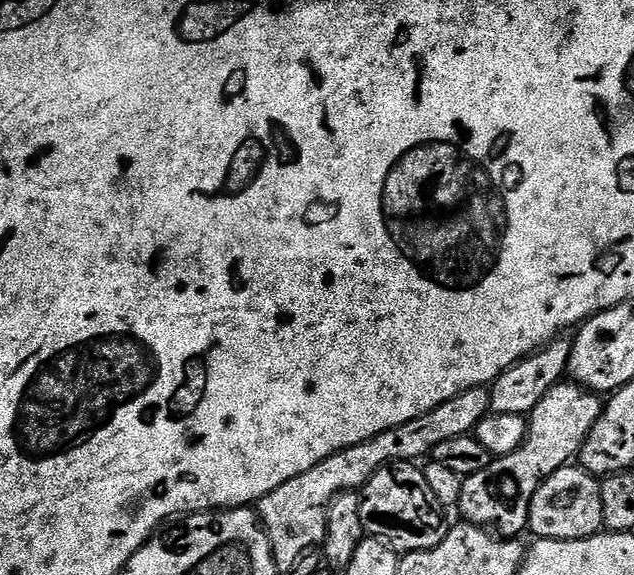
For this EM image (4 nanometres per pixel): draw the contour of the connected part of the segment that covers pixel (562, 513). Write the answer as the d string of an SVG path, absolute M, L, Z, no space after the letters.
M582 466L557 470L539 485L529 506L527 526L532 537L540 540L580 540L604 531L601 518L601 483Z

